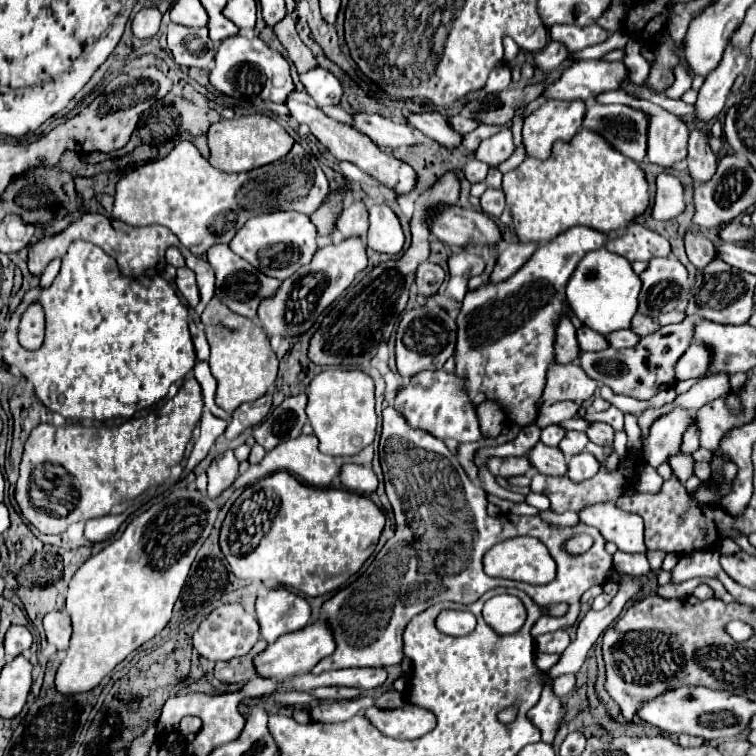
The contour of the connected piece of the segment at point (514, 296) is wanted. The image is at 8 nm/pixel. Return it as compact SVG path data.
M573 227L549 241L549 245L541 245L533 253L533 257L507 281L481 285L477 291L469 291L463 299L463 307L457 315L457 375L467 379L469 391L483 391L487 399L499 403L499 407L507 413L509 421L525 427L537 417L537 399L545 387L547 367L553 363L553 343L555 343L555 323L563 311L565 303L565 285L577 267L577 263L595 249L601 249L607 241L607 235L589 229L589 227Z

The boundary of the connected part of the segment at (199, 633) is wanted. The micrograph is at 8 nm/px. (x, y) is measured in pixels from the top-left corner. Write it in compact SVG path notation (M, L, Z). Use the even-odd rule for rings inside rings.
M229 603L213 609L207 619L193 633L193 647L197 653L209 661L229 661L233 657L247 655L259 639L259 623L253 613L249 613L241 603Z

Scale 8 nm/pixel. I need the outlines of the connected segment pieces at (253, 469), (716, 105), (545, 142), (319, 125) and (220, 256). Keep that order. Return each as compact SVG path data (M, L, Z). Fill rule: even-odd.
M299 435L297 439L289 439L289 441L283 441L281 445L277 445L275 449L271 449L261 463L257 465L251 465L243 475L239 475L235 479L235 483L229 487L231 491L235 489L243 489L247 485L253 485L257 479L263 479L275 471L293 471L295 475L299 475L303 481L311 483L311 485L329 485L331 479L339 473L339 463L335 457L331 455L323 455L319 449L317 449L317 437L315 435Z
M729 43L719 67L707 75L703 87L699 89L699 99L695 103L697 119L709 121L709 119L721 115L721 111L725 107L725 99L727 99L735 79L745 71L747 63L749 63L747 51L737 49L735 45Z
M547 101L535 109L523 125L527 155L547 159L557 139L571 141L583 125L585 109L583 101Z
M289 99L285 105L289 107L291 115L293 115L299 123L309 125L311 133L313 133L337 159L347 159L347 161L359 165L363 171L367 171L369 175L377 177L381 183L385 183L387 187L391 187L397 195L407 195L407 193L413 191L413 187L415 187L415 171L413 171L407 163L395 159L393 155L389 155L389 153L385 153L385 151L381 151L367 135L359 133L359 131L353 129L351 125L345 125L345 123L339 123L339 121L331 119L327 113L323 113L321 109L311 107L311 105L307 105L307 103L299 103L299 101L295 101L295 99Z
M213 245L207 251L207 261L211 263L211 267L215 271L215 277L217 277L215 295L219 297L221 303L225 303L237 315L243 315L243 317L249 317L249 319L257 319L257 309L259 309L261 301L273 297L273 293L277 293L277 289L281 287L281 281L263 275L259 269L255 269L245 259L235 255L229 249L229 245Z

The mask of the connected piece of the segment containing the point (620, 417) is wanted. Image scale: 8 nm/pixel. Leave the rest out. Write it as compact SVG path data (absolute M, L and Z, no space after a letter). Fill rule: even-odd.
M613 405L603 412L594 412L593 407L590 406L584 418L588 421L605 422L611 425L616 431L623 430L624 427L624 413Z

